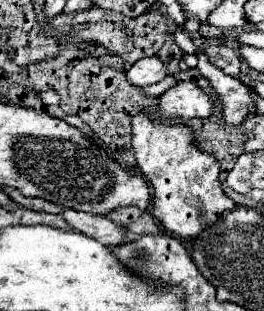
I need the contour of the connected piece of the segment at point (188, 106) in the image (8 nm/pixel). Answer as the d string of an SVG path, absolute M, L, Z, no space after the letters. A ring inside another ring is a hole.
M178 81L166 93L158 97L156 113L162 119L190 119L190 117L208 117L212 113L210 97L190 81Z

